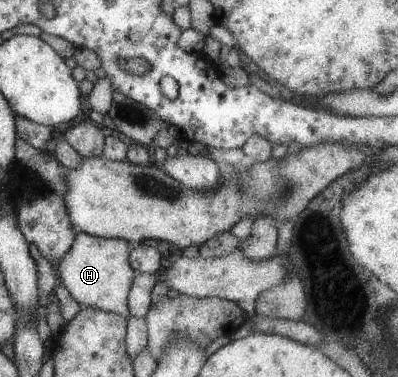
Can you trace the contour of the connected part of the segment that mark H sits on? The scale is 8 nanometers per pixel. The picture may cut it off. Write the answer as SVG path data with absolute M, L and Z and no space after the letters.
M83 231L76 233L69 251L58 261L57 273L63 287L81 308L97 308L129 317L126 301L135 272L128 262L131 246L117 238L100 238Z

